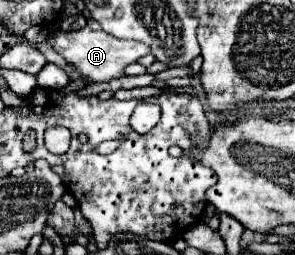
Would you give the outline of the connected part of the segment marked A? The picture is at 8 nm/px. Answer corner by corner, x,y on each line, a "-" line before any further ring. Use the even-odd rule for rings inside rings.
89,19
85,27
77,31
55,31
47,37
47,43
57,51
71,67
75,67
89,81
111,81
115,77
123,77
123,69
135,63
139,57
149,53
149,47
139,41
123,41
115,39
97,25
97,21

